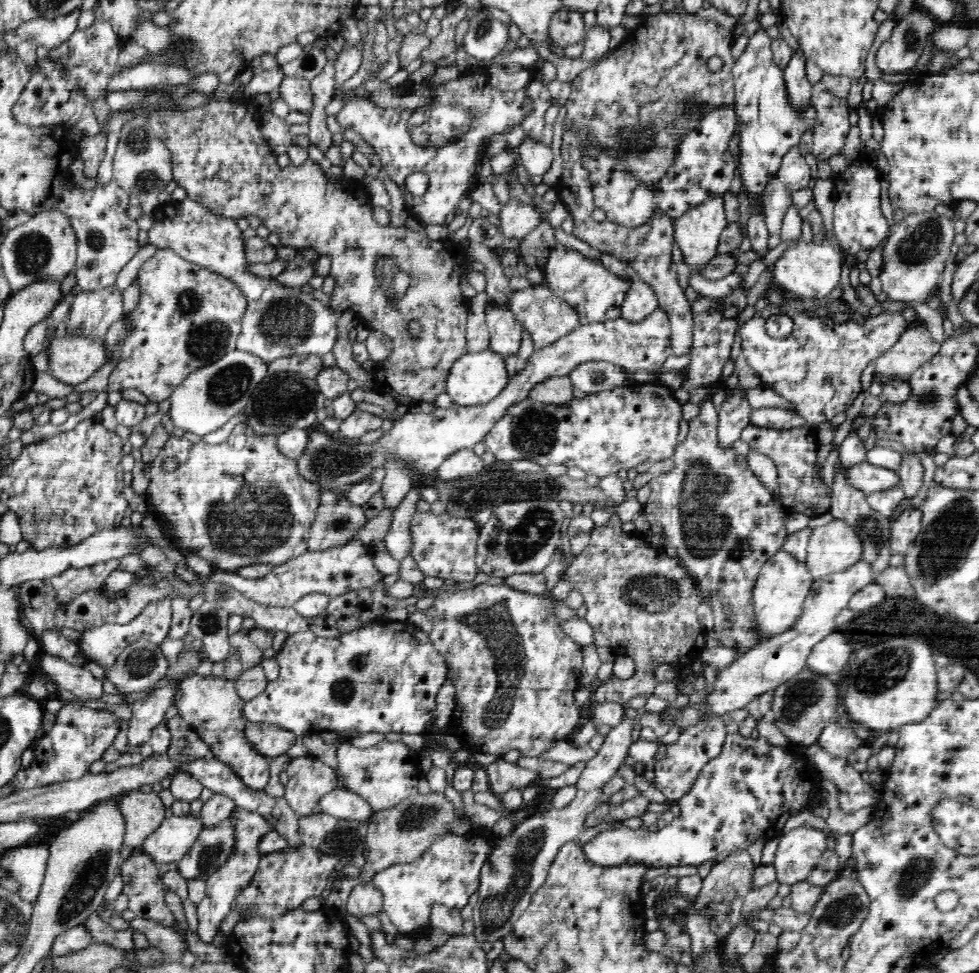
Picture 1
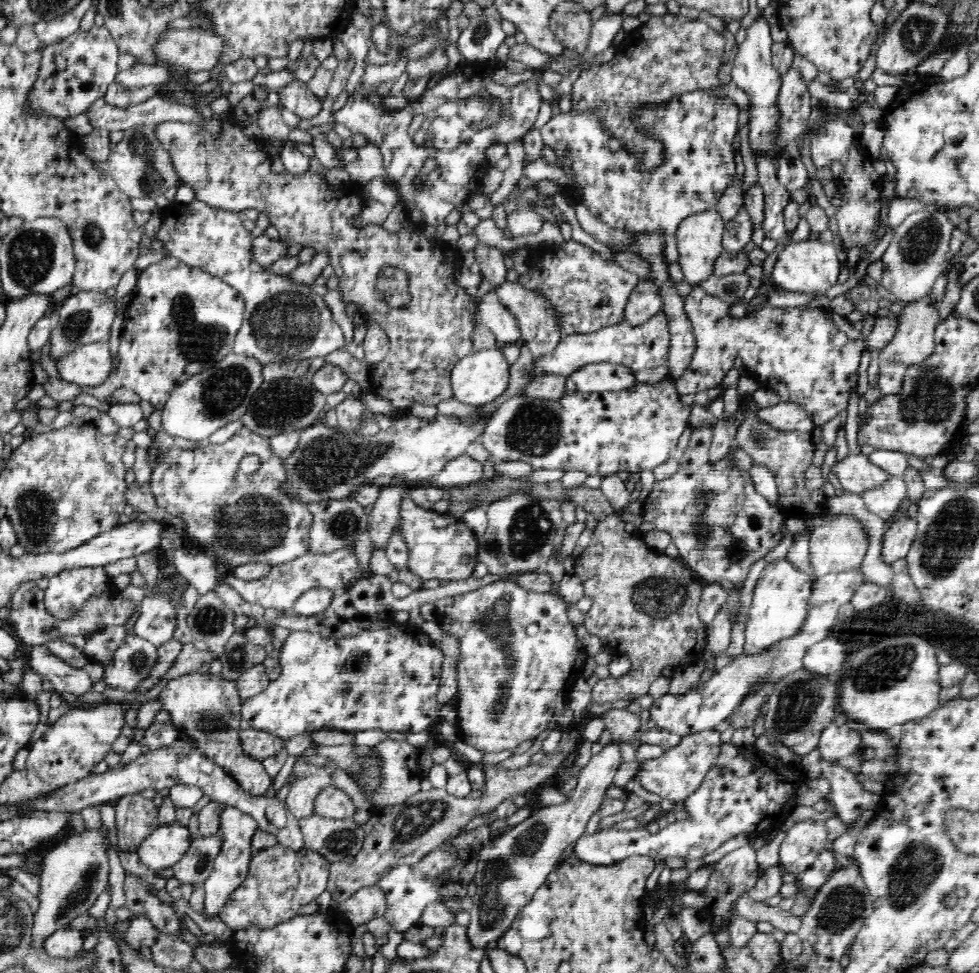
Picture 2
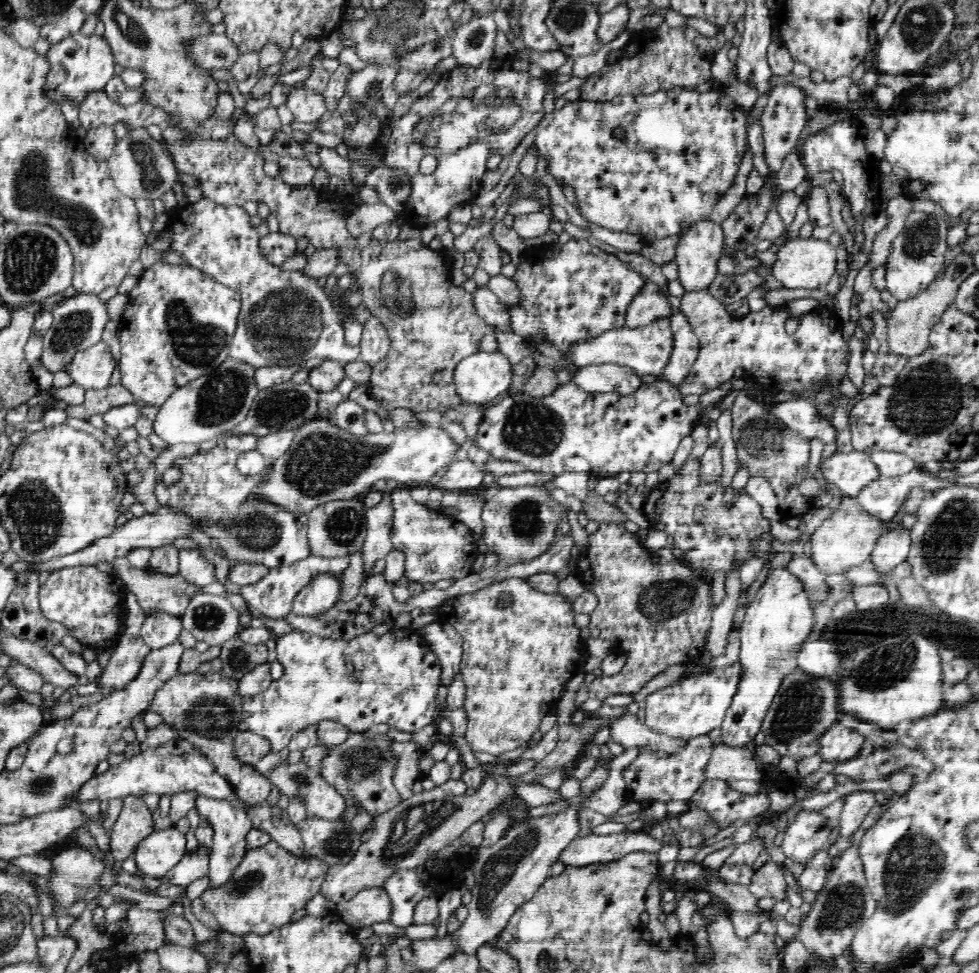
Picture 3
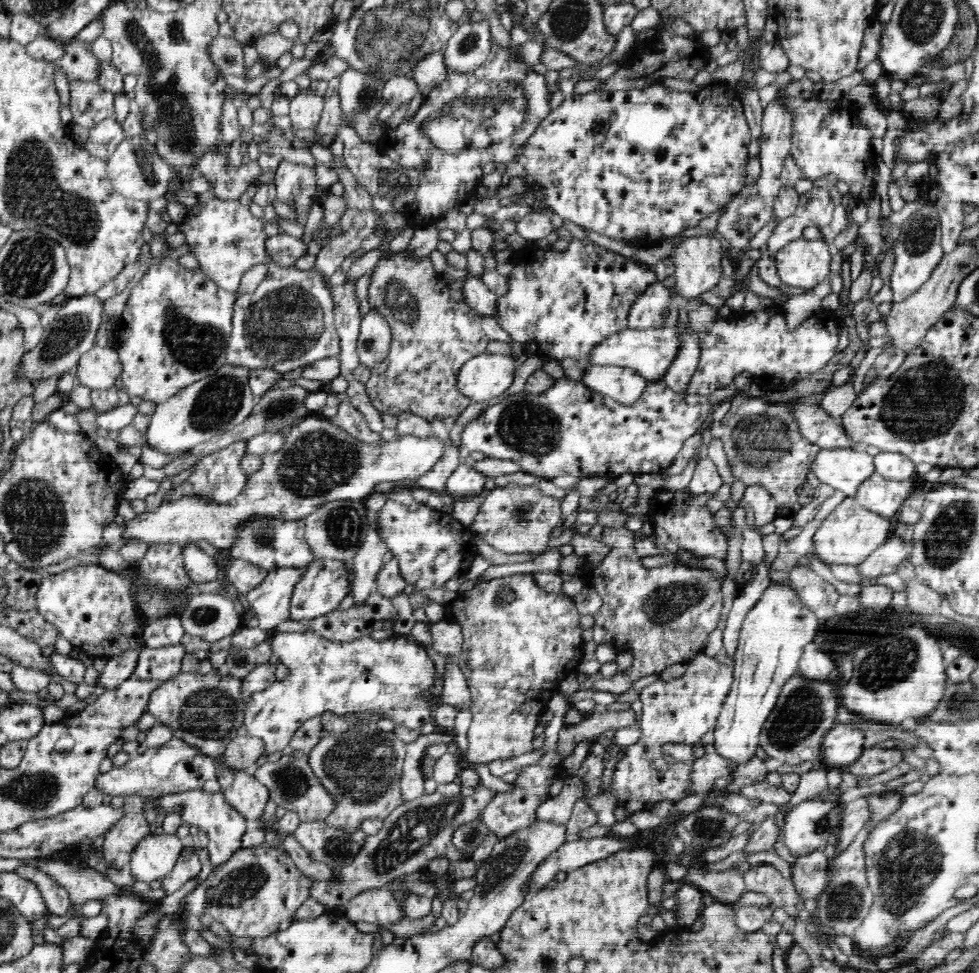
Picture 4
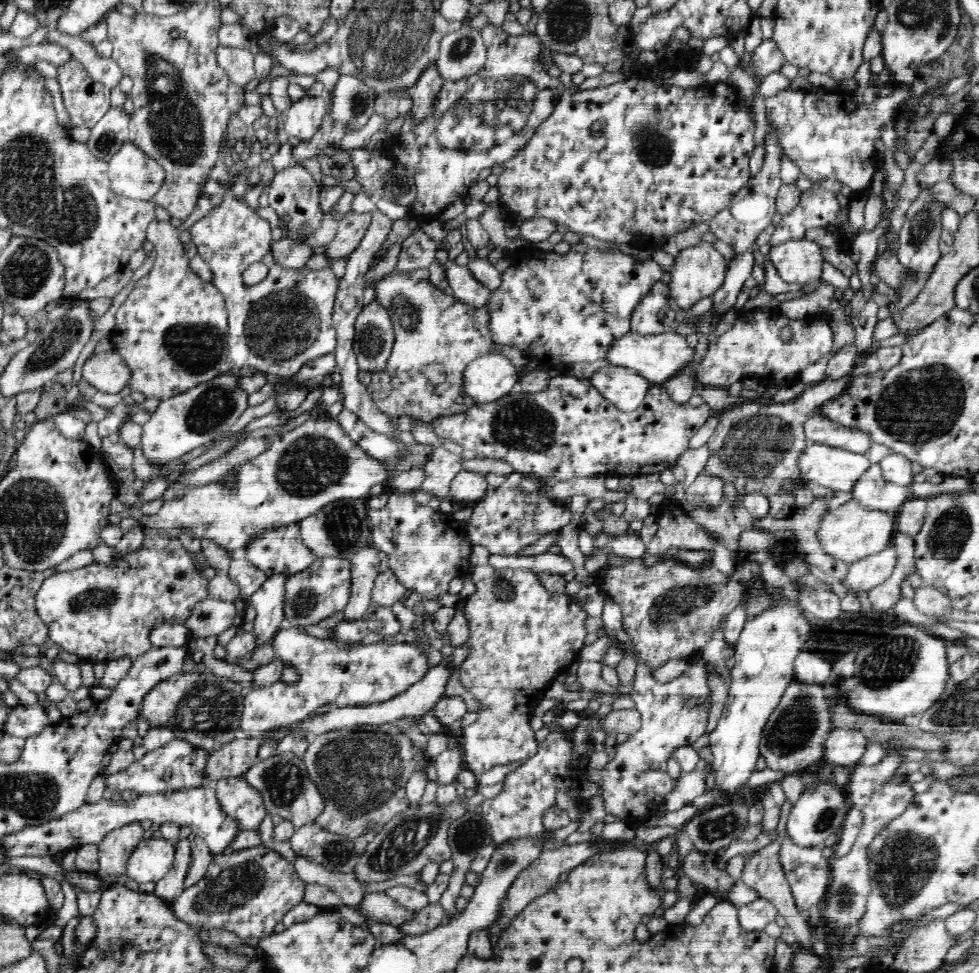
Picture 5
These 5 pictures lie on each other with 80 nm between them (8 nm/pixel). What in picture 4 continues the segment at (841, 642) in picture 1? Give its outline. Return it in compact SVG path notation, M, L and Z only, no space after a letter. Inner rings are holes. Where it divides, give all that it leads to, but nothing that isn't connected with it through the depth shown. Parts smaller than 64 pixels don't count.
M810 642L804 647L798 665L800 675L808 680L826 681L835 670L832 657L818 645Z

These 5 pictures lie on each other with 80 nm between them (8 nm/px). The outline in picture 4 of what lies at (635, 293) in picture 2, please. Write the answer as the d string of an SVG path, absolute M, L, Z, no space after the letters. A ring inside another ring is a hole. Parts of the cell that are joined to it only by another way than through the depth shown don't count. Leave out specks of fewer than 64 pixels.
M663 282L649 288L633 303L628 314L630 329L652 329L654 326L677 327L679 324L679 300Z

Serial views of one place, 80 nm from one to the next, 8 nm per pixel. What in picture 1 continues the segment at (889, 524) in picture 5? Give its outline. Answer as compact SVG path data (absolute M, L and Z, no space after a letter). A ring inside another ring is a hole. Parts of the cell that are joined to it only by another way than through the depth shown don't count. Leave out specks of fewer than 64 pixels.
M834 519L814 528L809 537L804 561L814 579L844 572L861 559L862 540L854 528L843 520Z

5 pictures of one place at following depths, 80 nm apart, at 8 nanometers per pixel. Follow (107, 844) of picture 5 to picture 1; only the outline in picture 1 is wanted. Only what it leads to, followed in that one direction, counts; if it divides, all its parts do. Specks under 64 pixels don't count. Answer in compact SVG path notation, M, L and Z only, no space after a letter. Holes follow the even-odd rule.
M132 791L120 800L124 817L124 840L132 849L146 840L165 820L165 807L158 793Z

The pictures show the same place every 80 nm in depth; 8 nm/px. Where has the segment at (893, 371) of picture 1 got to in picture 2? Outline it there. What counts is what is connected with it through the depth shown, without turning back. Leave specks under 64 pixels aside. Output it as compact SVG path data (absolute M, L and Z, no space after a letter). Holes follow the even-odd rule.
M929 297L916 300L916 302L910 302L902 308L898 321L900 321L900 326L896 330L896 336L894 336L894 340L888 346L881 350L878 356L879 362L902 362L902 364L906 364L908 367L922 363L924 359L932 354L936 347L934 334L936 325L940 322L937 304L933 304Z

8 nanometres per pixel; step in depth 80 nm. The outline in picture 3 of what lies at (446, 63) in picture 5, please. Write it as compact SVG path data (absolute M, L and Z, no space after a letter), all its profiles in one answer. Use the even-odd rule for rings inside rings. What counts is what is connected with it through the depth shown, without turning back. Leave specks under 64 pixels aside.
M480 14L456 27L451 42L452 58L457 68L479 68L494 58L496 23L493 15Z

